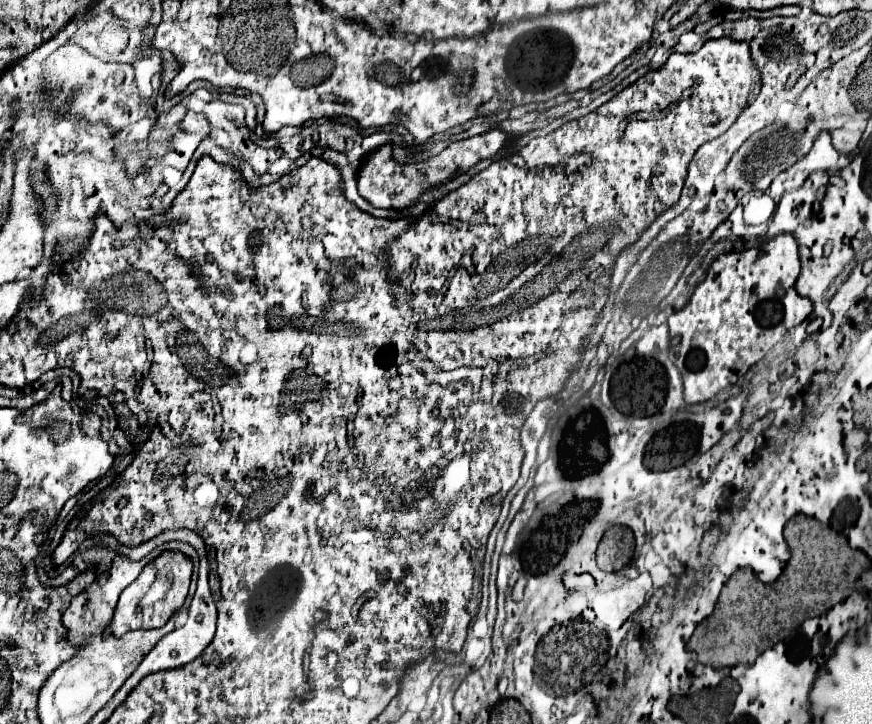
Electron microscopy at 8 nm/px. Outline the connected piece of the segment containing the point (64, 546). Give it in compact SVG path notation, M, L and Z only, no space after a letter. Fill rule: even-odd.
M65 533L65 537L63 537L63 541L59 543L59 547L55 549L55 553L53 553L53 559L55 559L55 565L61 565L73 551L75 551L75 545L69 545L67 543L67 539L71 539L71 535L67 537L67 533ZM73 547L73 549L71 549Z

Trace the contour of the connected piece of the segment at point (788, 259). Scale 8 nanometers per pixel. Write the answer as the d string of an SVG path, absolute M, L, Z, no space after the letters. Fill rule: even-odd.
M777 235L757 249L747 251L731 251L719 255L703 283L697 285L689 303L675 311L669 317L669 333L671 333L671 359L679 369L685 385L685 401L687 403L701 403L717 395L727 385L733 385L739 377L743 377L751 365L755 365L763 355L777 343L781 337L795 325L803 323L811 313L811 301L801 297L795 291L795 279L799 275L799 249L797 241L789 235ZM777 289L783 289L785 295L779 297Z

